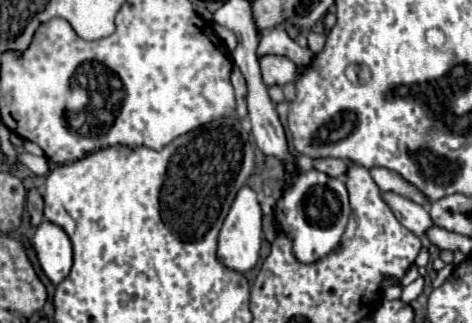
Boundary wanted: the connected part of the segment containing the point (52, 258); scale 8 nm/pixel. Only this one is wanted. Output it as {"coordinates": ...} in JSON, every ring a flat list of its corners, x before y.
{"coordinates":[[43,220,35,232,33,248,41,264,41,270,51,280,51,284,57,286,59,282,63,282,73,264,71,242,63,228]]}

